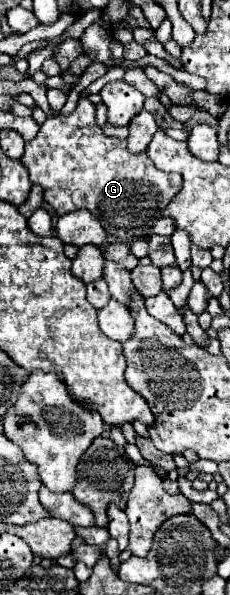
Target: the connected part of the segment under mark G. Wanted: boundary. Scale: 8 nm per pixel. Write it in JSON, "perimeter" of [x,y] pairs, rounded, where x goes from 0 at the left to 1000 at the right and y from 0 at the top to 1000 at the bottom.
{"perimeter":[[[370,163],[343,166],[309,193],[213,197],[178,210],[161,230],[109,244],[91,274],[117,281],[135,308],[196,318],[196,338],[248,361],[300,358],[300,297],[343,297],[309,314],[317,351],[378,351],[439,371],[483,395],[483,405],[439,415],[448,432],[543,445],[561,455],[596,449],[561,405],[639,398],[674,368],[709,365],[717,348],[787,318],[778,291],[691,287],[630,257],[570,261],[543,237],[457,230],[413,207],[413,176]]]}

